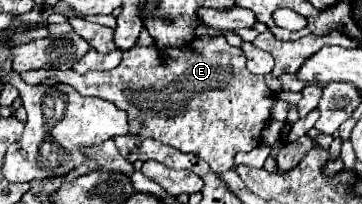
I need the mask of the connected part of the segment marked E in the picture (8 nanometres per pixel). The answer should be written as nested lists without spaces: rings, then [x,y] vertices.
[[[200,32],[192,44],[184,48],[160,50],[156,46],[134,46],[124,52],[122,62],[110,72],[90,70],[80,76],[74,70],[42,70],[42,74],[50,80],[72,86],[82,96],[96,96],[114,102],[128,114],[128,130],[132,134],[160,140],[180,152],[192,152],[206,160],[214,172],[234,168],[234,156],[238,152],[250,152],[260,144],[260,132],[270,118],[270,106],[274,102],[274,94],[264,84],[264,76],[248,72],[246,56],[240,48],[230,46],[224,36],[212,38]]]

